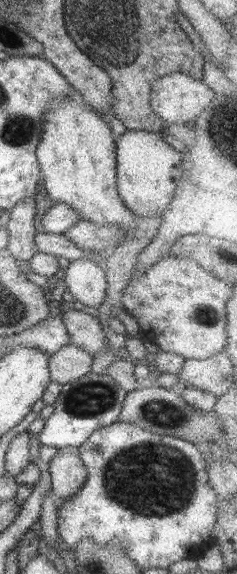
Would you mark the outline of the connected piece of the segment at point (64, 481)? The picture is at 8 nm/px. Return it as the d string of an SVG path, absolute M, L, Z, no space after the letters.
M74 447L59 449L49 461L48 473L56 503L73 496L81 488L87 476L86 468L79 460L77 448Z

